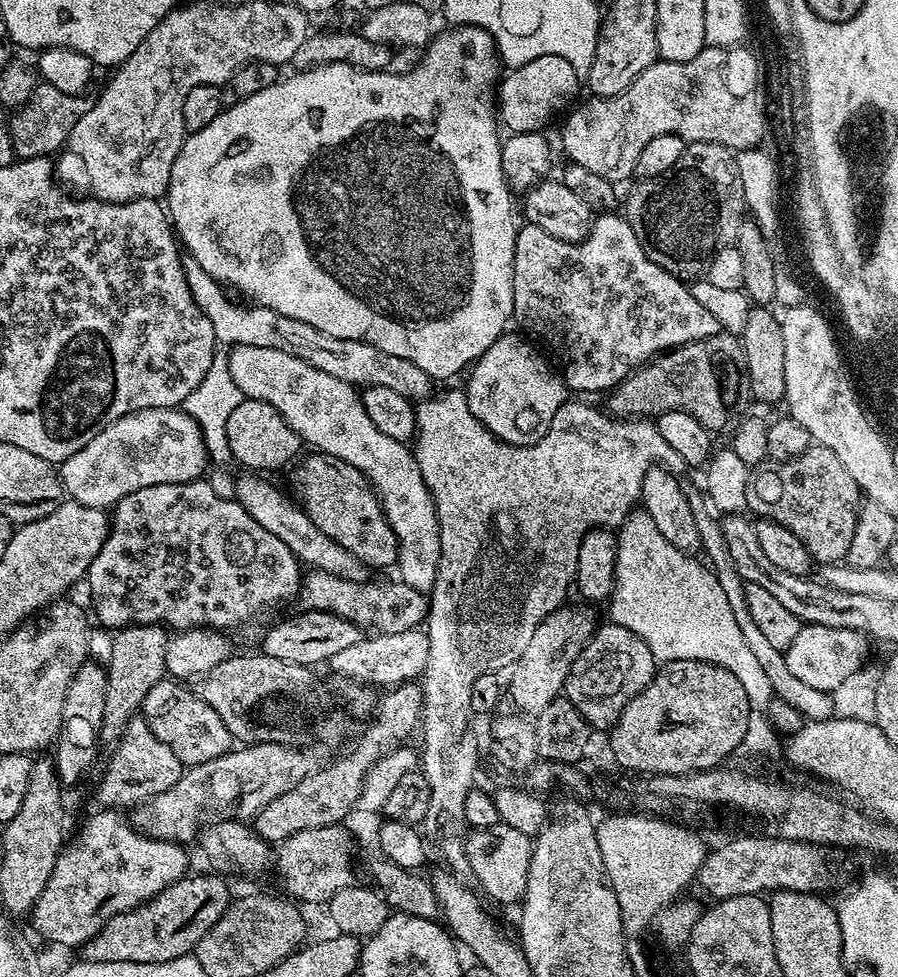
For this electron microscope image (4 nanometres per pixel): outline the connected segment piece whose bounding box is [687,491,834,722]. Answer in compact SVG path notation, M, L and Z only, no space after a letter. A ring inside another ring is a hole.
M692 491L687 493L690 510L693 511L698 534L701 536L703 555L708 555L709 561L707 560L707 563L711 565L716 573L718 582L722 586L722 591L726 594L726 602L730 602L730 610L734 610L734 622L738 622L738 630L742 630L742 638L746 638L746 646L750 646L750 650L754 653L754 658L757 659L759 665L762 666L762 670L765 671L766 678L770 678L770 686L773 693L781 701L787 701L793 707L799 709L799 713L805 721L833 719L833 697L822 690L814 690L814 686L806 686L806 682L801 682L798 678L794 678L790 674L790 670L786 670L784 653L774 650L774 646L770 646L770 641L763 636L761 628L754 622L754 617L750 614L750 606L746 606L745 582L739 576L738 570L735 569L734 562L731 561L730 550L726 550L726 540L721 521L710 511L705 497L701 493L700 496L698 493ZM707 507L710 513L708 513Z

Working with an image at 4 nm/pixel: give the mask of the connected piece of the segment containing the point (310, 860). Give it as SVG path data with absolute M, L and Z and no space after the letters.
M343 823L318 826L279 841L274 852L274 872L276 868L289 897L324 906L334 893L353 883L352 836L344 827Z

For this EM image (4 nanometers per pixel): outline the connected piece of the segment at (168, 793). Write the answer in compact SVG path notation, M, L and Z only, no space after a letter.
M256 743L235 747L209 762L185 767L179 782L170 786L170 790L162 790L162 794L131 809L130 823L145 836L187 845L187 840L197 839L205 824L218 820L246 822L255 819L257 813L279 795L286 794L303 778L324 768L329 759L327 752L325 747L317 744Z

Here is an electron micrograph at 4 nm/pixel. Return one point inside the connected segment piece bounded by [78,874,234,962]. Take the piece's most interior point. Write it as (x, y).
(169, 926)

